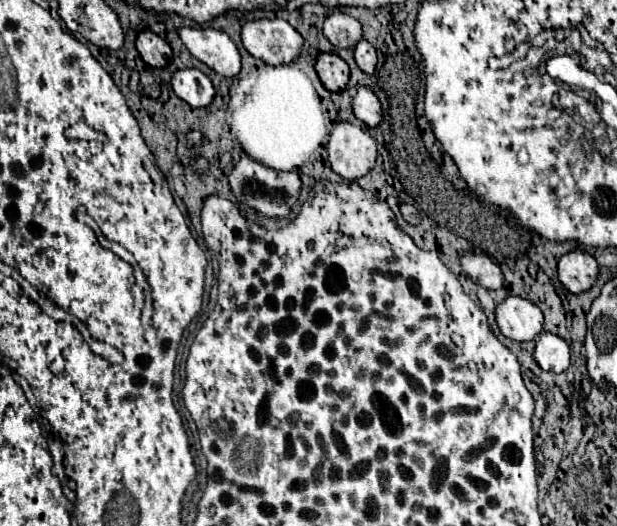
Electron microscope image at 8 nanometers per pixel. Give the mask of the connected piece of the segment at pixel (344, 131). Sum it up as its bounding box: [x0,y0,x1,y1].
[329,122,377,182]

